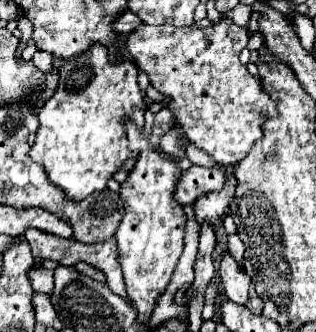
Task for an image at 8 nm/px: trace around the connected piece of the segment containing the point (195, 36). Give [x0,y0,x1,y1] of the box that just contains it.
[127,17,277,165]

